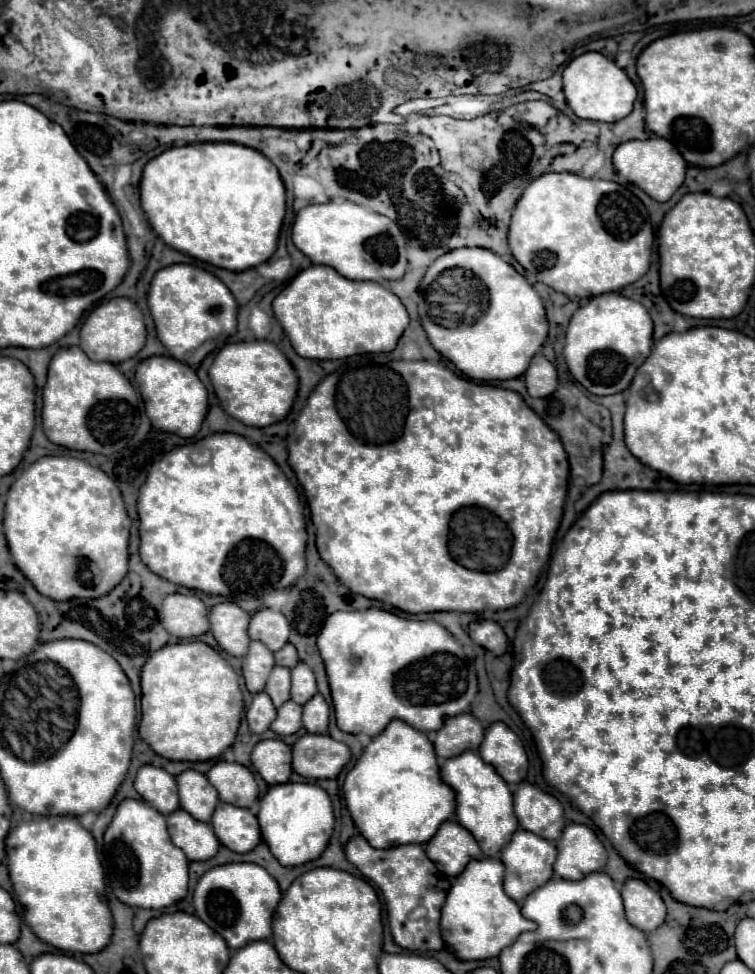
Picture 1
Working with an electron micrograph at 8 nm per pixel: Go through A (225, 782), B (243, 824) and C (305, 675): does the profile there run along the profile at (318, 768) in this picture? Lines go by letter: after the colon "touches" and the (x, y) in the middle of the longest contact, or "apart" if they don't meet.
A: apart
B: apart
C: apart

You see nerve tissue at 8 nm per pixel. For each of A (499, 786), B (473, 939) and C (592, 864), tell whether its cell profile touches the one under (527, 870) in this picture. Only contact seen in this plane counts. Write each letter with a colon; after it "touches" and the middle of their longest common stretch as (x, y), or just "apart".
A: touches (509, 841)
B: touches (503, 885)
C: touches (555, 859)

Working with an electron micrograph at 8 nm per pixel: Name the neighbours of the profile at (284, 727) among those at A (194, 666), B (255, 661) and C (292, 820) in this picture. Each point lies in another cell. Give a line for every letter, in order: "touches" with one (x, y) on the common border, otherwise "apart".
A: apart
B: apart
C: apart

